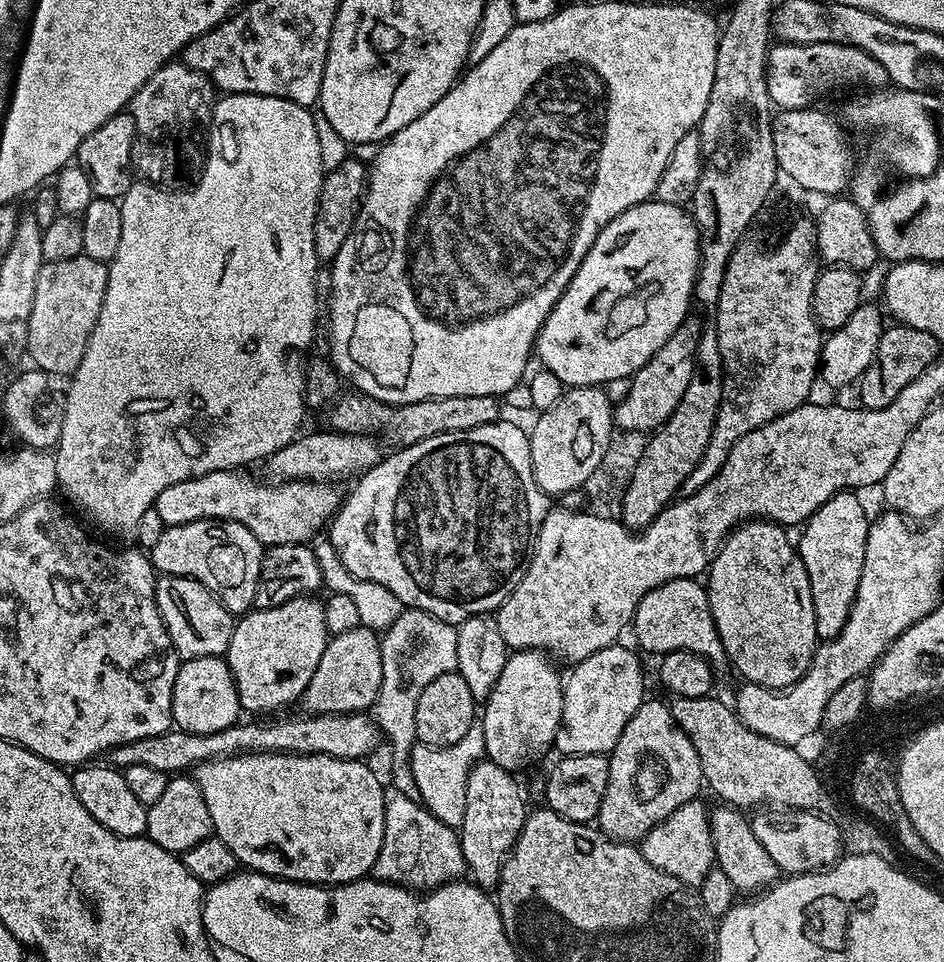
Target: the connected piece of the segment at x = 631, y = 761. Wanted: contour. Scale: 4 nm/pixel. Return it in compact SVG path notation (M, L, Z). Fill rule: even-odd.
M645 699L642 706L626 722L618 746L608 756L610 782L602 798L595 823L612 840L639 842L658 822L662 822L678 806L697 799L704 784L698 750L674 722L672 709L660 700Z

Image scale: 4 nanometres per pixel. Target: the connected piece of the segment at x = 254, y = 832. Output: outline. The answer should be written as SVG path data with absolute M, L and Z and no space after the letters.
M247 752L241 756L227 756L217 760L207 760L196 765L194 779L198 790L202 790L202 798L206 798L206 806L212 815L212 831L220 841L234 853L237 861L245 869L261 872L267 876L277 876L283 880L296 880L300 884L349 884L355 880L363 880L371 873L382 849L383 830L385 829L386 802L384 801L385 785L380 785L374 769L364 760L343 760L322 754L294 754L293 752Z

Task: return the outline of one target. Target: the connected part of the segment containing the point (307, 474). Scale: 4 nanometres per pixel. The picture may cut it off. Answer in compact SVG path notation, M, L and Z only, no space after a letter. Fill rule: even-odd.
M323 430L312 432L309 436L297 435L282 450L263 461L272 478L303 478L305 480L331 481L332 476L340 476L343 472L363 474L374 467L382 459L381 441L371 436L347 436L341 432ZM380 443L380 444L379 444Z

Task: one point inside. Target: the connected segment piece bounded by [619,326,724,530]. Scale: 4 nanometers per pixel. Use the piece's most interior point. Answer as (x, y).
(674, 449)

